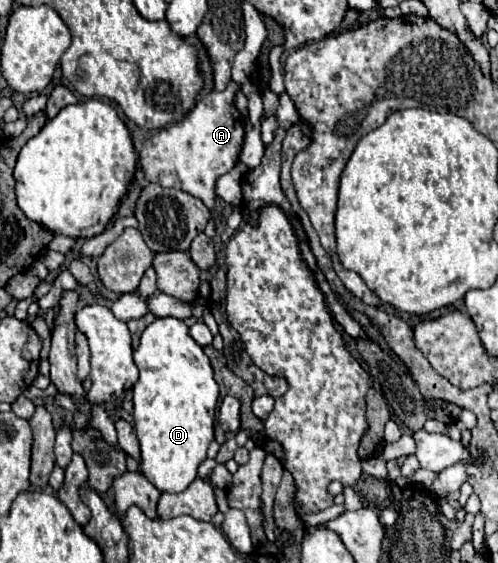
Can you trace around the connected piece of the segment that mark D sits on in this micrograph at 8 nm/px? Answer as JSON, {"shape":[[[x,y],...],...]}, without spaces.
{"shape":[[[162,317],[150,323],[142,337],[140,345],[134,351],[134,363],[140,371],[138,381],[132,387],[134,393],[134,431],[140,443],[140,469],[160,491],[180,493],[194,479],[198,465],[206,459],[206,449],[214,439],[214,411],[218,405],[218,383],[212,377],[210,359],[204,355],[202,347],[194,343],[188,335],[188,327],[174,319]]]}

